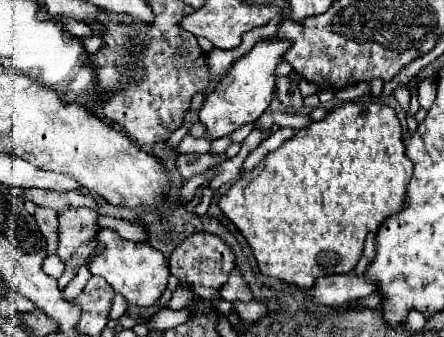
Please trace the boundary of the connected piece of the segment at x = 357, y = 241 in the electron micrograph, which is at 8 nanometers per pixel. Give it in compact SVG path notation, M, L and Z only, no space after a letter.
M346 102L344 106L332 110L324 120L320 122L312 122L306 130L298 130L294 134L294 138L286 140L278 150L274 152L268 152L266 158L242 180L238 180L236 184L232 184L232 188L220 198L218 206L220 210L224 212L224 216L242 232L242 236L246 238L248 246L252 248L254 252L254 258L258 262L258 268L264 276L270 276L270 278L278 278L280 282L286 282L286 284L294 284L298 288L310 288L314 286L314 282L320 278L320 276L328 276L328 274L346 274L350 272L360 256L362 256L362 250L364 250L364 240L368 236L368 232L372 230L378 230L380 224L396 214L398 210L402 210L402 206L406 206L406 186L412 178L412 162L408 160L408 156L404 154L404 144L402 144L402 128L400 128L400 122L394 114L392 108L388 108L386 104L380 104L380 102Z

